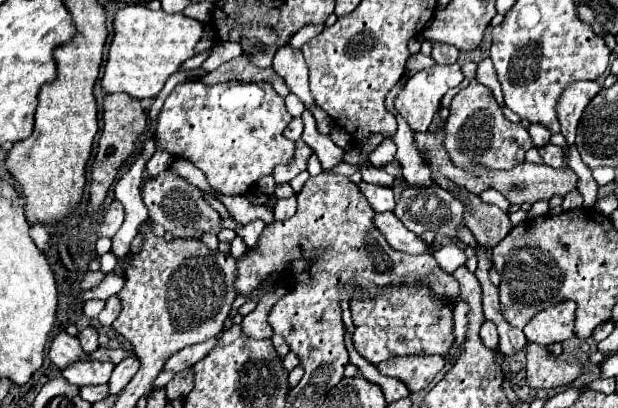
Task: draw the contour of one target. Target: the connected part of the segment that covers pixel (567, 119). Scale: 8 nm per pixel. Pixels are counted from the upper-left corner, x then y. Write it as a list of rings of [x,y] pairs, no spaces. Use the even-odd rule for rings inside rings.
[[[579,80],[573,82],[571,86],[567,86],[555,106],[559,124],[561,124],[561,134],[567,140],[567,150],[563,156],[563,164],[569,166],[569,148],[575,142],[575,134],[577,134],[577,122],[587,106],[587,102],[591,102],[591,98],[601,90],[599,82],[589,82],[589,80]]]

